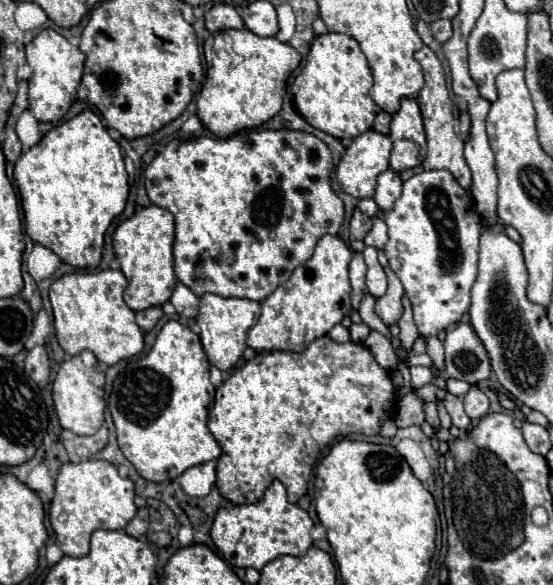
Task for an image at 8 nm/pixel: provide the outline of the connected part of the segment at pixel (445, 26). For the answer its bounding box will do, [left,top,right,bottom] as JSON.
[430,20,452,42]

